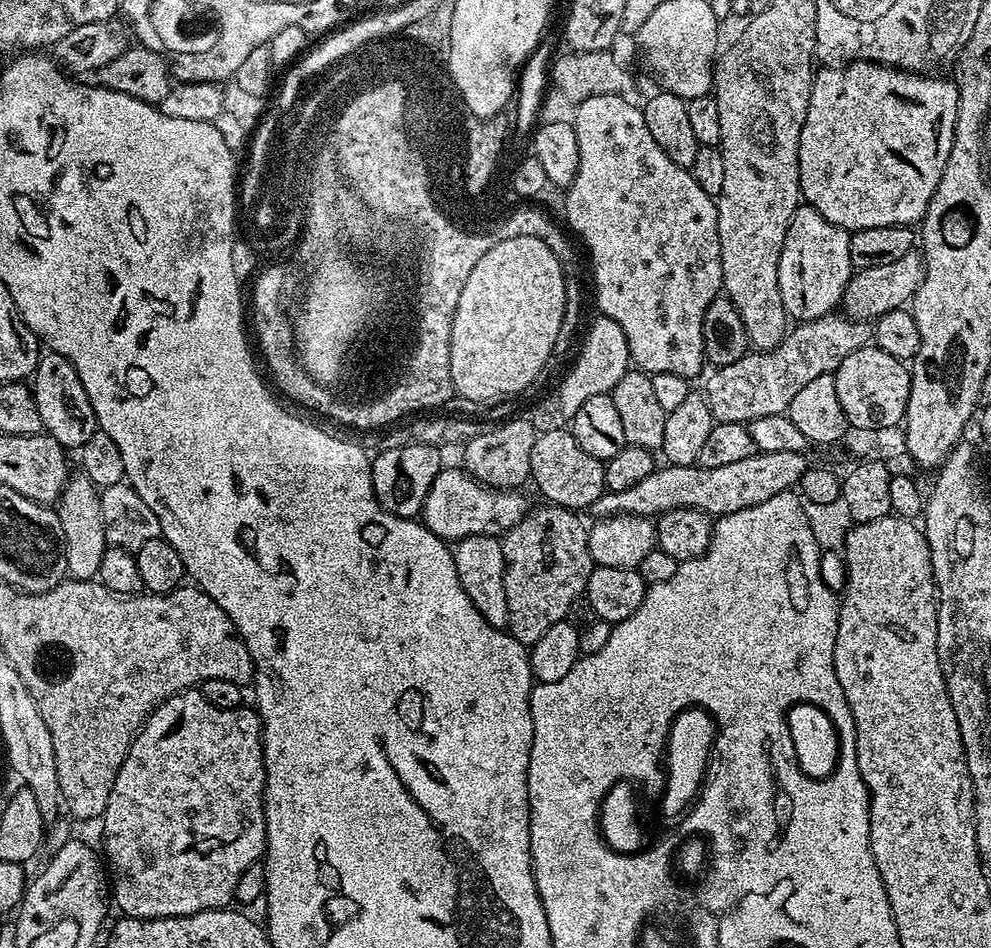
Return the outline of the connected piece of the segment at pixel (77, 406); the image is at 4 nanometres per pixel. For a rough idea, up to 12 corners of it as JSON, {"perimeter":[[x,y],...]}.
{"perimeter":[[48,350],[30,387],[44,432],[78,450],[98,431],[72,363]]}

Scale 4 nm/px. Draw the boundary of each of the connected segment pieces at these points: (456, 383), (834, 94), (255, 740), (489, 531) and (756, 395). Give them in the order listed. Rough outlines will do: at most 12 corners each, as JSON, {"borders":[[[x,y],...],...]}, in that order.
{"borders":[[[538,237],[474,261],[454,310],[457,397],[553,359],[567,292]],[[815,73],[800,195],[848,229],[923,220],[951,79]],[[174,694],[102,817],[125,917],[233,903],[266,848],[255,707]],[[441,467],[422,523],[446,542],[508,532],[530,510],[516,490]],[[797,323],[702,388],[717,424],[787,413],[865,347],[867,323]]]}

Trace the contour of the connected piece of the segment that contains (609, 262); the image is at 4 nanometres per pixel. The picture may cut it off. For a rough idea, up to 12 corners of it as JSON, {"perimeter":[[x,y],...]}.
{"perimeter":[[631,99],[575,105],[567,227],[631,363],[695,378],[716,200]]}

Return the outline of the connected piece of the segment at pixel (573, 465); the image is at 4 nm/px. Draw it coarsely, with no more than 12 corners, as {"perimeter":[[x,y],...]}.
{"perimeter":[[567,427],[537,435],[531,483],[547,503],[591,509],[605,461]]}

